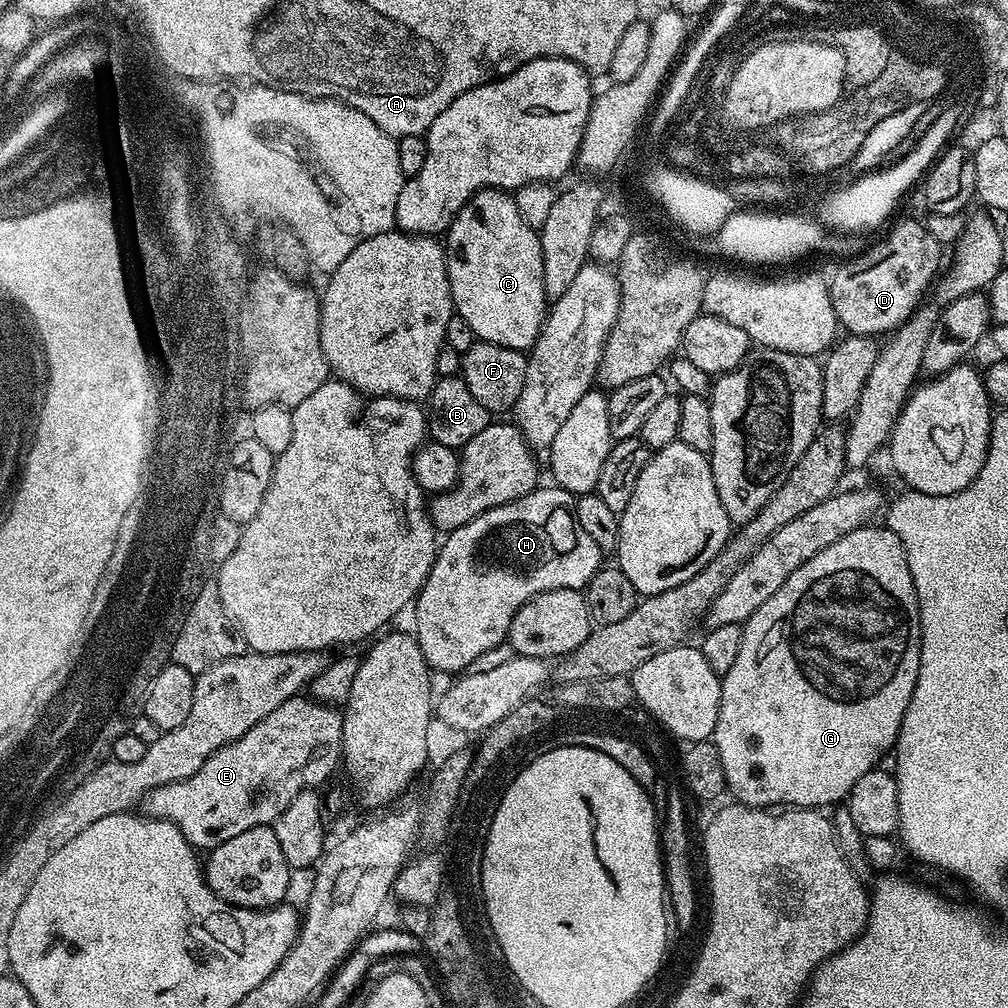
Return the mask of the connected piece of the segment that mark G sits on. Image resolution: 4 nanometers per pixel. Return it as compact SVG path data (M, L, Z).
M865 526L838 538L826 550L814 554L810 562L798 566L778 591L770 594L749 620L742 627L742 647L738 649L738 659L734 666L720 682L720 709L714 733L714 743L718 750L718 758L722 758L722 770L726 770L726 788L733 792L735 799L752 808L775 809L777 806L793 808L814 808L817 810L836 806L847 797L848 791L870 769L877 767L884 755L891 753L896 747L896 739L902 726L902 718L906 718L906 706L910 706L910 698L914 694L914 686L918 678L920 665L920 607L914 590L914 578L910 574L910 566L906 562L906 554L902 550L902 542L886 526L872 528Z

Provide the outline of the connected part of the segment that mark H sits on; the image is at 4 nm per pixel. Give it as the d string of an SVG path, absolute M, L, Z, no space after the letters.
M538 486L530 494L518 498L514 502L486 510L478 518L466 522L466 526L455 528L453 532L447 533L443 537L436 554L434 566L430 570L426 582L420 588L420 595L414 601L414 609L416 608L416 628L414 627L414 635L416 641L420 643L420 649L426 658L429 669L435 670L437 673L439 673L438 671L456 672L452 674L458 674L463 670L471 669L474 661L480 658L482 654L486 654L486 650L494 650L494 646L498 646L507 641L510 622L514 622L514 614L518 614L520 607L530 598L534 598L543 592L558 590L559 588L587 589L589 582L594 578L594 574L600 571L602 567L600 547L596 545L594 538L590 538L590 534L586 534L586 530L582 530L582 526L576 521L573 493L559 486L551 486L552 488L544 487Z

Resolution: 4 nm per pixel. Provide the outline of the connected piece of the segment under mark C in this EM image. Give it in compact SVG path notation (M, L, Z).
M483 188L466 206L462 206L448 228L446 239L448 281L455 315L468 323L468 330L476 335L477 341L485 340L507 348L531 349L544 329L550 304L544 294L540 233L522 222L515 195L498 188Z

